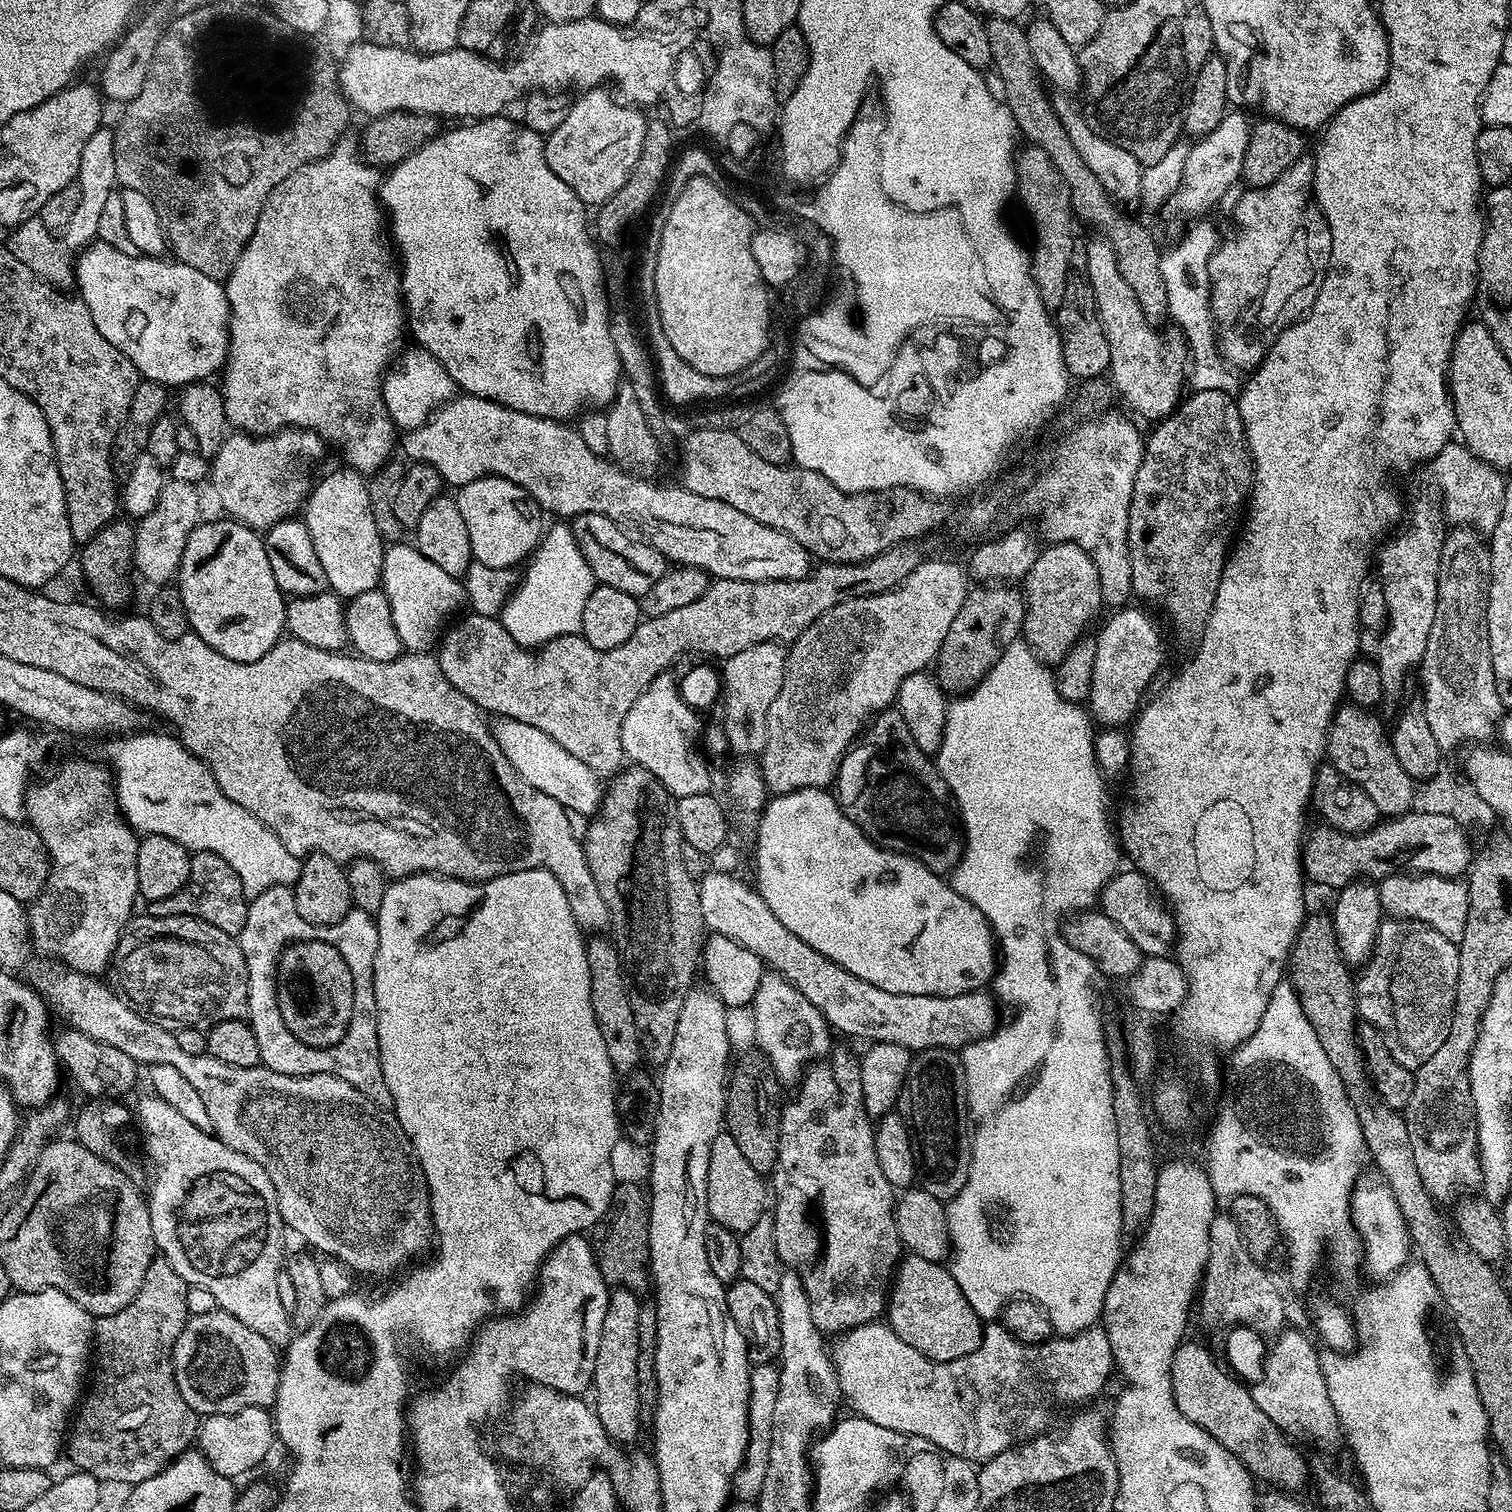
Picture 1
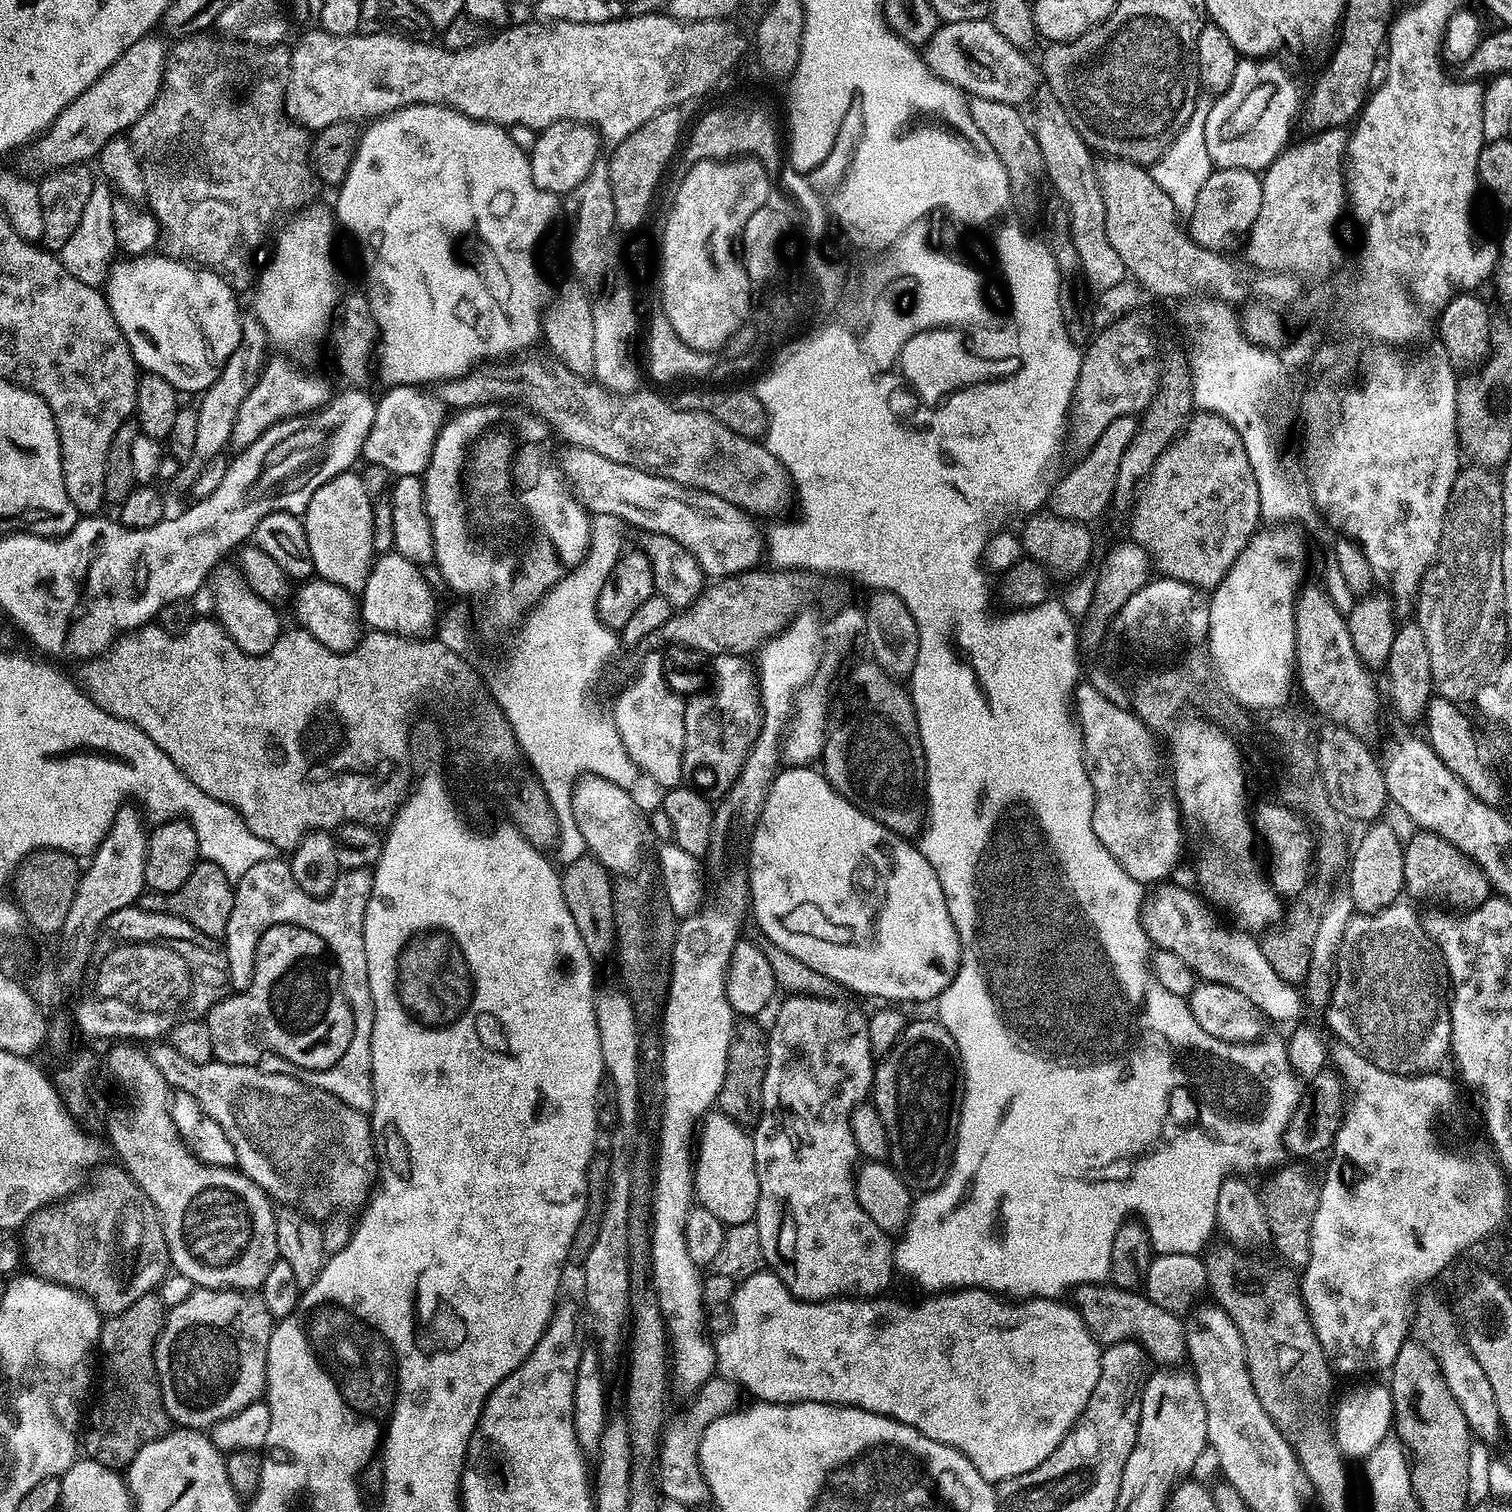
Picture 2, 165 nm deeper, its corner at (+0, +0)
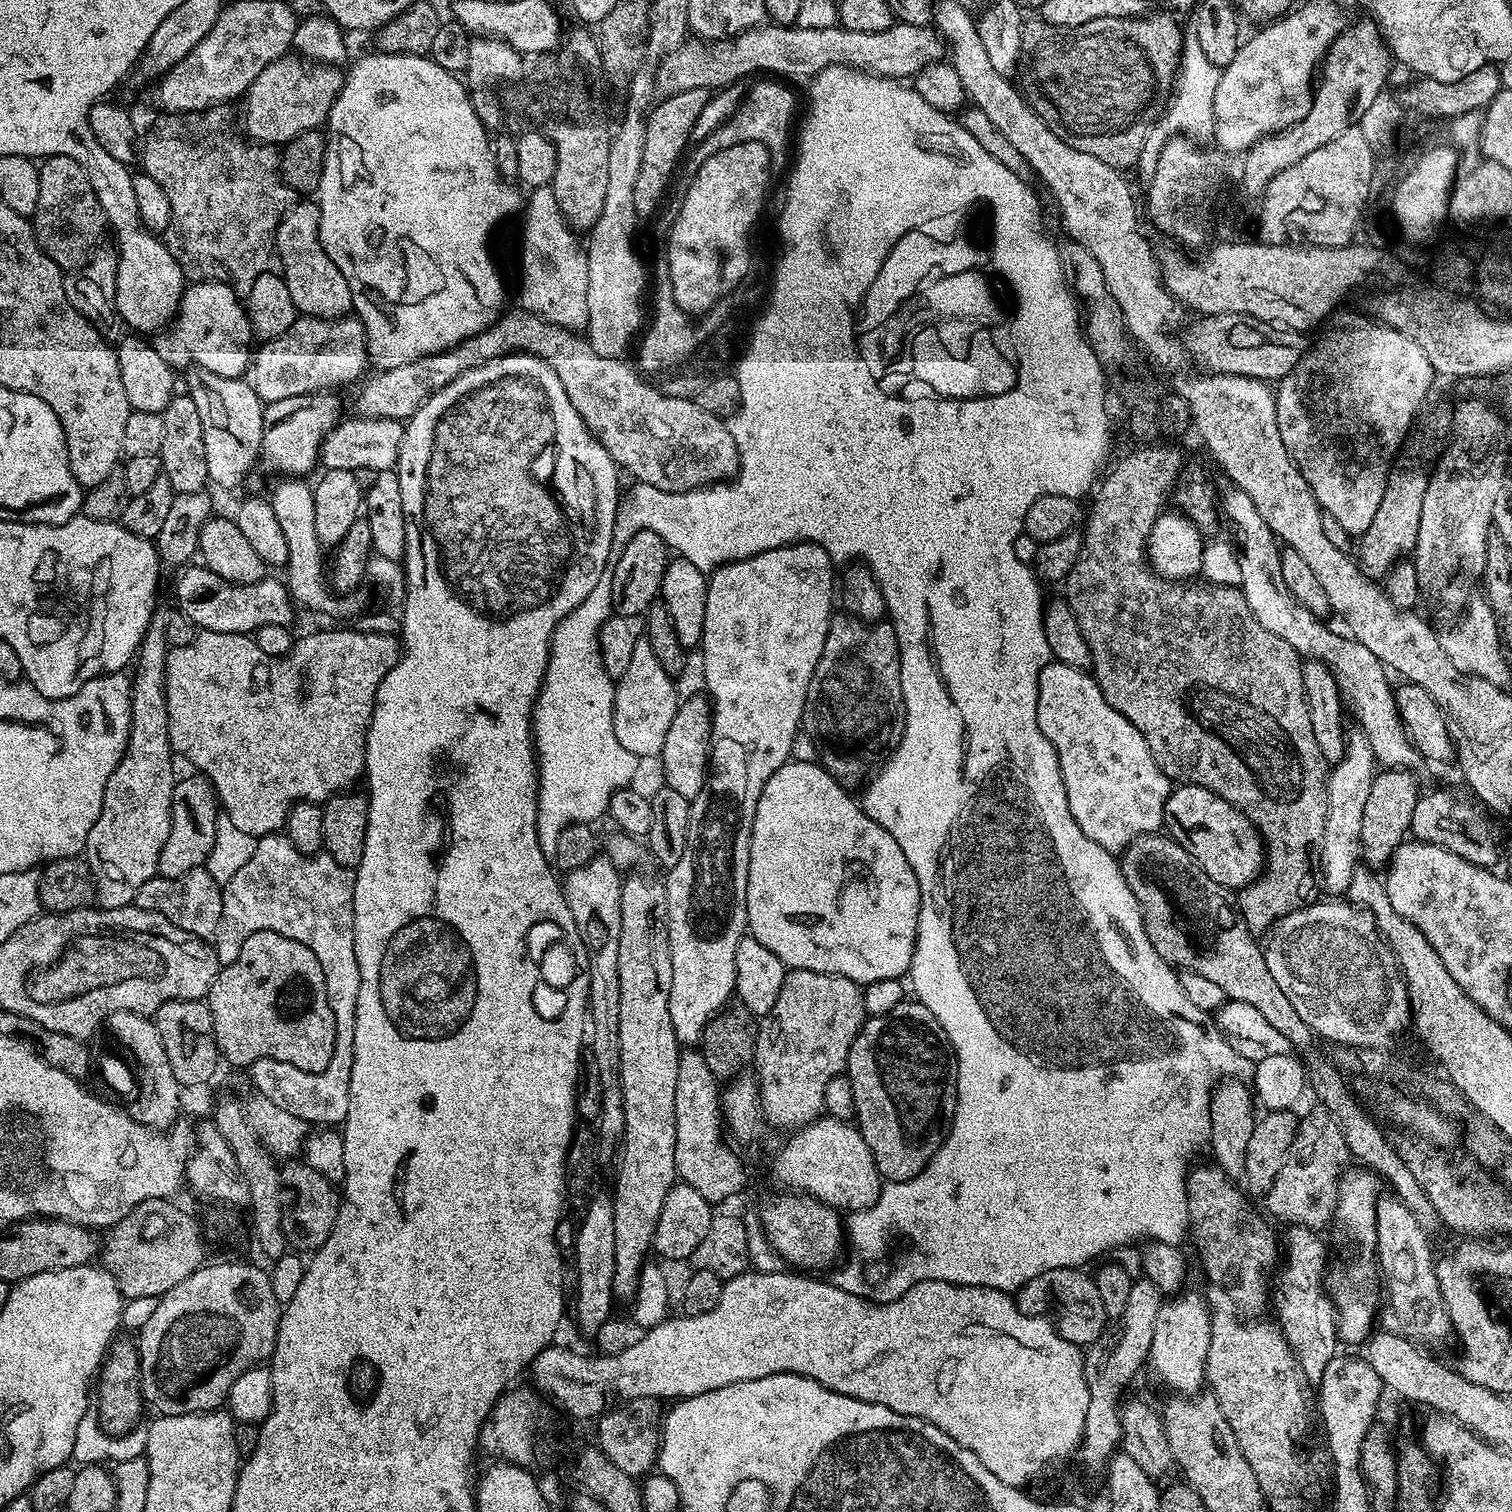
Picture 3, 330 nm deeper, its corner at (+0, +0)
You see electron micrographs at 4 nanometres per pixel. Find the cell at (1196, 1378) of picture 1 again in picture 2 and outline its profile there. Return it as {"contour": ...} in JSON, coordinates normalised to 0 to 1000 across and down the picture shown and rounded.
{"contour":[[[732,849],[715,849],[711,853],[710,864],[717,876],[728,890],[739,889],[744,885],[752,887],[759,899],[765,903],[780,903],[784,899],[784,876],[780,870],[764,863],[751,853],[733,851]]]}

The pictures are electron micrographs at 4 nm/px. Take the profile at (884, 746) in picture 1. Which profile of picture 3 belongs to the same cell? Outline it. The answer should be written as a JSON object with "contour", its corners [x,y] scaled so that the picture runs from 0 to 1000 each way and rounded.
{"contour":[[[553,406],[548,411],[548,419],[546,419],[546,427],[544,427],[544,435],[541,435],[541,440],[536,448],[536,454],[532,465],[532,475],[530,477],[531,486],[537,489],[537,495],[540,497],[542,505],[548,511],[556,518],[558,521],[562,522],[568,522],[572,518],[574,511],[574,503],[579,500],[585,501],[588,499],[595,492],[598,487],[598,460],[597,459],[597,451],[595,450],[595,425],[593,421],[593,416],[587,411],[575,411],[569,410],[563,406]]]}

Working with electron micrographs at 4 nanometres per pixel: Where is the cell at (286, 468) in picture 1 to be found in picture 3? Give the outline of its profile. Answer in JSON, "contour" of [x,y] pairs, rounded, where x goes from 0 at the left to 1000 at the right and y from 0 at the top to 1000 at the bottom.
{"contour":[[[198,208],[188,221],[171,228],[165,241],[165,253],[172,265],[181,267],[187,266],[187,263],[206,262],[214,260],[214,257],[237,252],[244,241],[242,221],[235,208],[214,212],[212,209]]]}

